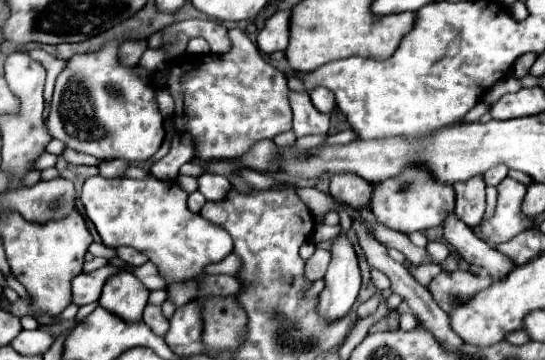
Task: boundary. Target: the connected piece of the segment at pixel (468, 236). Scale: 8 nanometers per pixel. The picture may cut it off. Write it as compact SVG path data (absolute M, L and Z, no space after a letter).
M450 213L444 219L442 227L444 239L462 255L462 259L466 259L470 265L486 269L492 279L502 279L514 269L514 263L506 255L492 249L486 241L478 239L474 231L456 217L456 213Z

